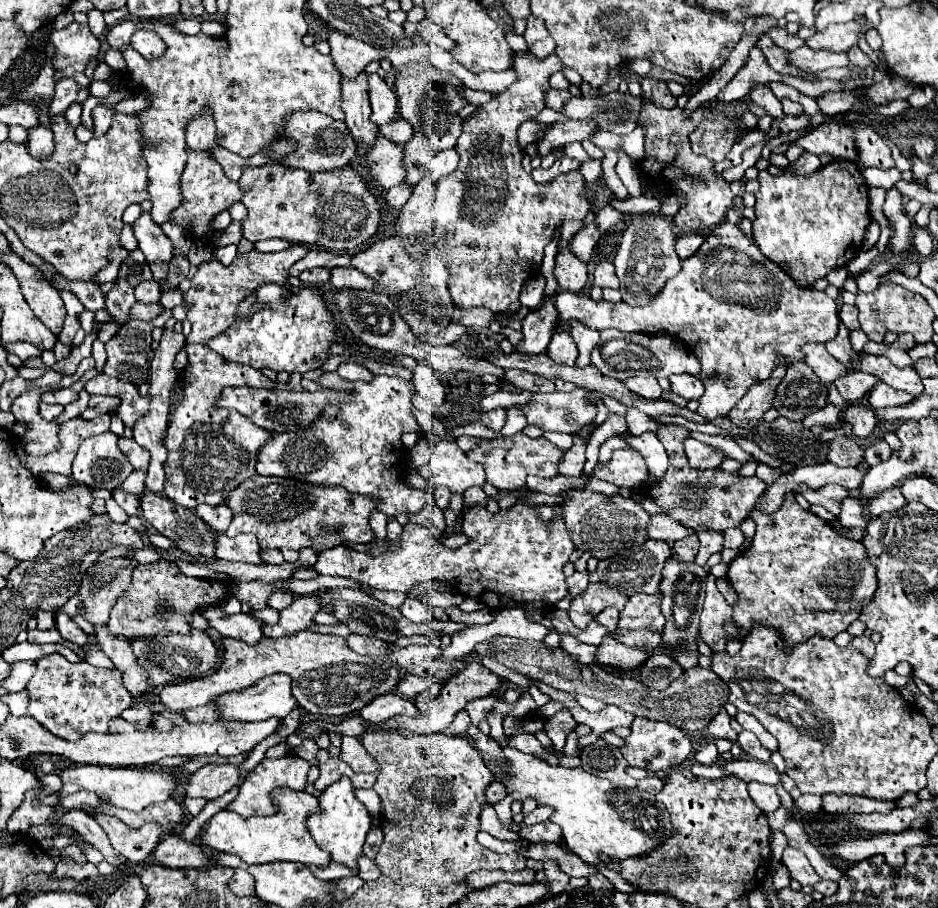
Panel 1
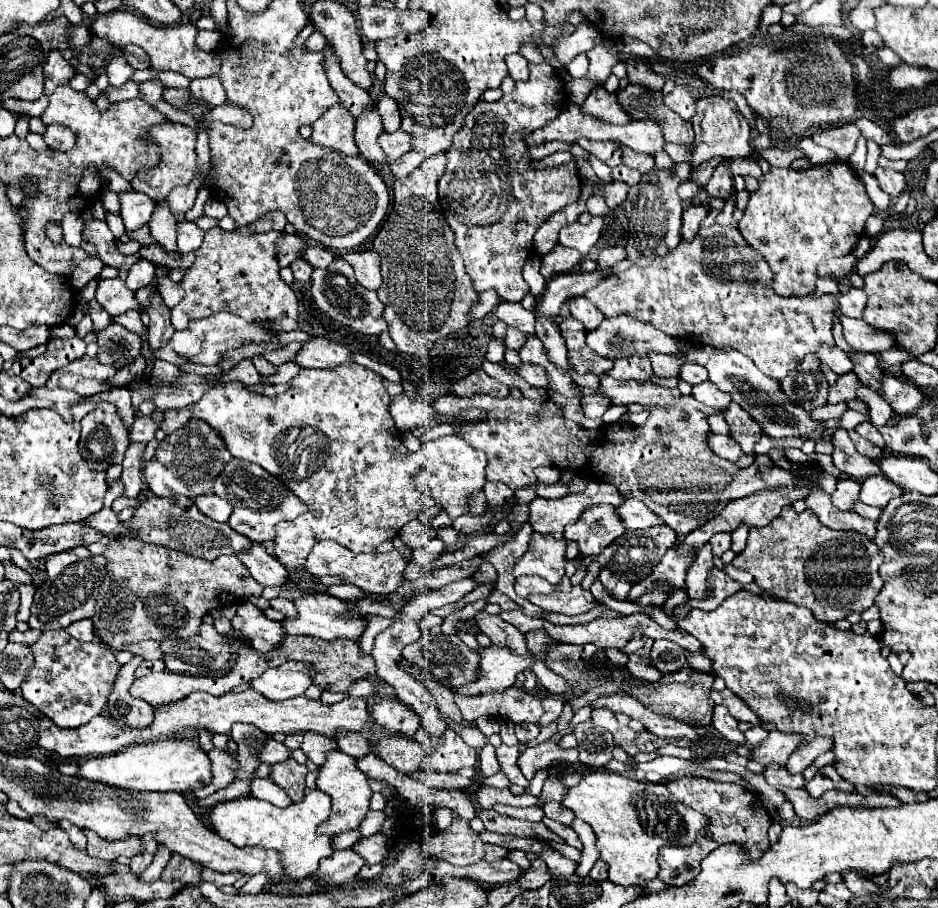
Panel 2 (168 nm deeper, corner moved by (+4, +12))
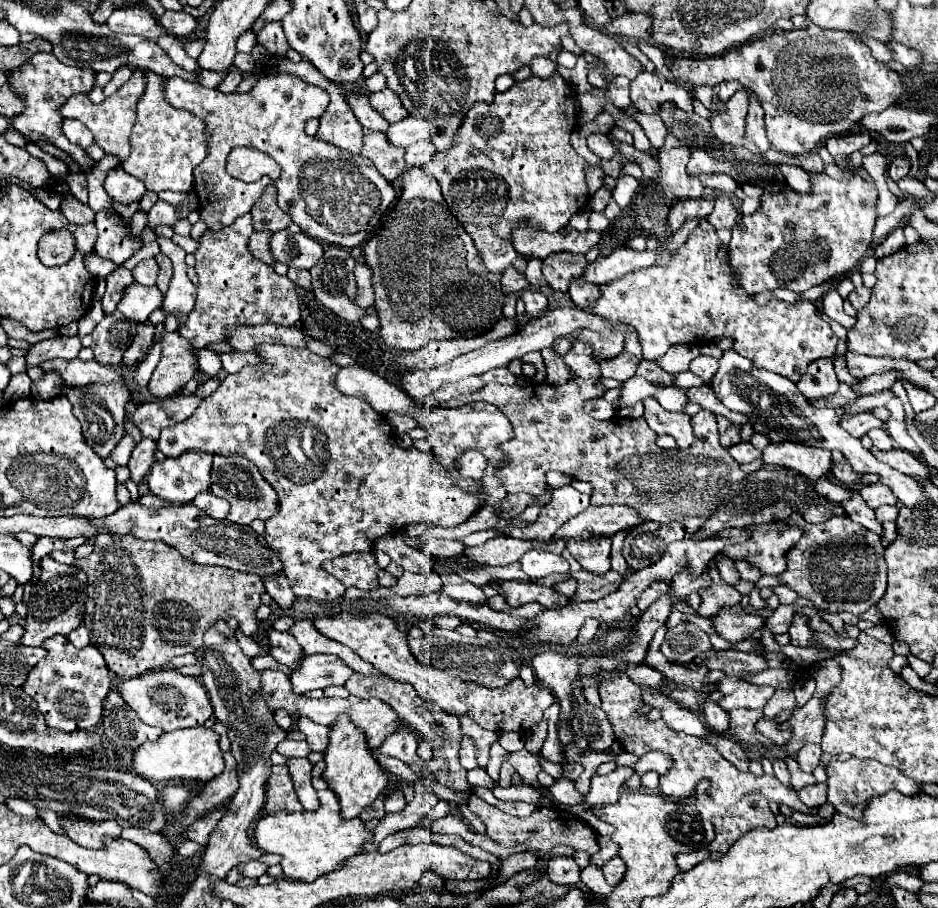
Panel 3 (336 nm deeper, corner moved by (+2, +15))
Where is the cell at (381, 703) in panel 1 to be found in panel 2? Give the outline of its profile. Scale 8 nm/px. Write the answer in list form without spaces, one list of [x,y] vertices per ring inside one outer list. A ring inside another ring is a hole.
[[[376,699],[372,703],[372,717],[380,723],[388,733],[402,733],[412,737],[420,729],[420,719],[400,699]]]

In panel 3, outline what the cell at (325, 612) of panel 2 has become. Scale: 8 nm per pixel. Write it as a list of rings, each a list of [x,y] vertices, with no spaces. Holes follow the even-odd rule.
[[[342,612],[334,618],[316,618],[314,626],[318,628],[320,634],[324,634],[330,640],[342,642],[348,646],[352,652],[356,652],[362,660],[374,664],[380,672],[386,676],[398,680],[398,682],[408,682],[414,686],[414,690],[430,702],[436,702],[444,712],[452,716],[470,716],[474,722],[478,722],[482,728],[494,730],[494,732],[520,732],[526,734],[532,726],[536,726],[542,720],[544,710],[556,700],[552,692],[534,682],[532,686],[526,686],[522,678],[516,678],[508,682],[504,688],[484,688],[474,682],[464,682],[460,678],[452,678],[444,674],[442,670],[436,670],[434,666],[426,666],[414,658],[414,654],[408,648],[406,634],[400,632],[394,624],[392,618],[386,618],[382,614],[350,614]]]

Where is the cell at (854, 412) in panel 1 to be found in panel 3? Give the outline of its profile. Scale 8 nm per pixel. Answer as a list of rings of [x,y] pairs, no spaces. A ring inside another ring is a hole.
[[[870,430],[868,432],[868,436],[872,438],[872,442],[874,442],[874,446],[876,448],[880,448],[880,450],[890,450],[892,446],[894,446],[894,440],[886,434],[886,430]]]

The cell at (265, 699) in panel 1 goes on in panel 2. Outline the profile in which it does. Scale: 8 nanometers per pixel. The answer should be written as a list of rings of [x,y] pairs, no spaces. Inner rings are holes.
[[[286,661],[270,671],[264,671],[260,677],[248,681],[252,689],[262,693],[270,701],[290,699],[302,695],[310,687],[310,671],[304,663]]]

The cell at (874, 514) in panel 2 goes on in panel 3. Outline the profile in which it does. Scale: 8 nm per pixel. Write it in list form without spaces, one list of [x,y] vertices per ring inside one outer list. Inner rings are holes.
[[[880,506],[876,510],[876,520],[880,524],[884,524],[884,522],[896,522],[896,518],[898,518],[898,508],[896,506]]]

